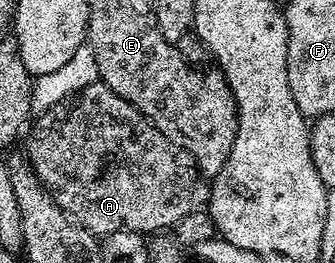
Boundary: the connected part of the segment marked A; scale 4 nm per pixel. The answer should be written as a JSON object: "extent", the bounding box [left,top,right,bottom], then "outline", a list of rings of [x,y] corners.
{"extent":[26,82,209,238],"outline":[[[97,82],[86,86],[67,102],[58,104],[50,111],[37,115],[35,119],[36,125],[33,126],[32,133],[28,136],[28,149],[26,149],[30,163],[40,175],[40,181],[44,183],[45,188],[52,193],[52,197],[58,202],[58,206],[62,206],[62,210],[66,210],[68,215],[74,217],[83,228],[90,230],[93,236],[103,238],[122,230],[141,234],[160,234],[171,229],[182,218],[186,218],[186,214],[203,209],[207,205],[209,185],[202,182],[201,177],[191,167],[188,169],[179,160],[181,157],[178,155],[177,149],[157,130],[156,125],[147,116],[143,116],[129,100],[114,94],[114,90],[107,88],[104,83]]]}

